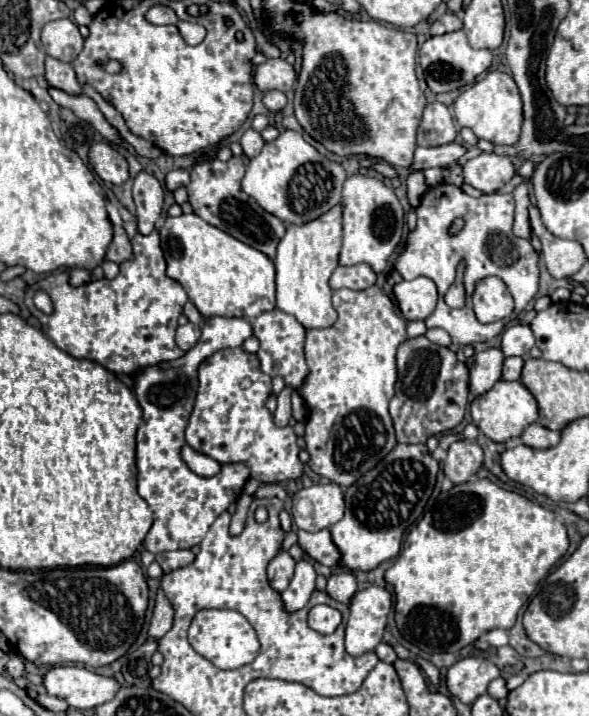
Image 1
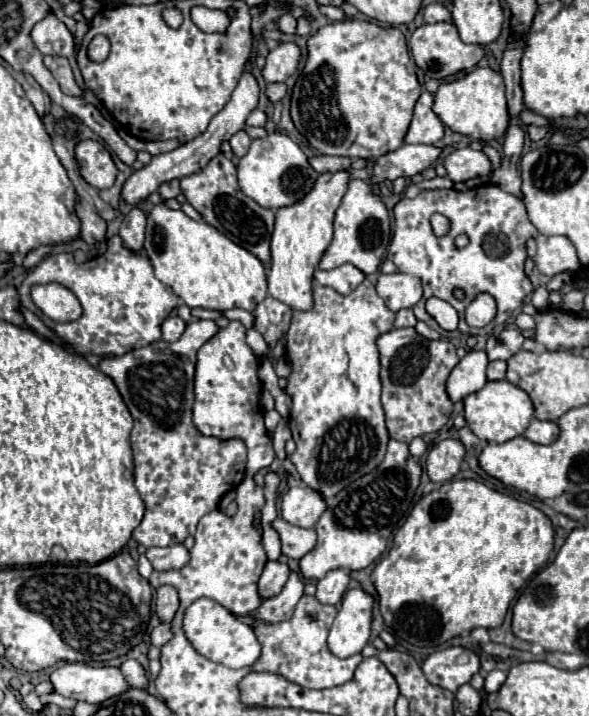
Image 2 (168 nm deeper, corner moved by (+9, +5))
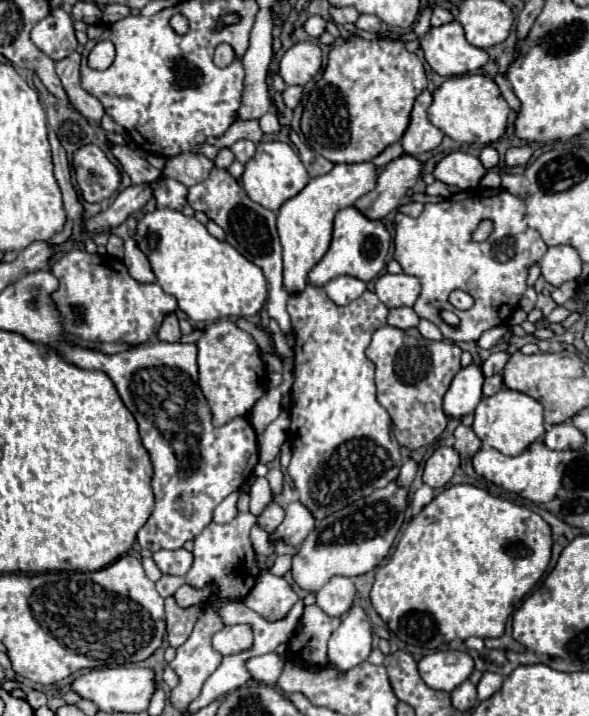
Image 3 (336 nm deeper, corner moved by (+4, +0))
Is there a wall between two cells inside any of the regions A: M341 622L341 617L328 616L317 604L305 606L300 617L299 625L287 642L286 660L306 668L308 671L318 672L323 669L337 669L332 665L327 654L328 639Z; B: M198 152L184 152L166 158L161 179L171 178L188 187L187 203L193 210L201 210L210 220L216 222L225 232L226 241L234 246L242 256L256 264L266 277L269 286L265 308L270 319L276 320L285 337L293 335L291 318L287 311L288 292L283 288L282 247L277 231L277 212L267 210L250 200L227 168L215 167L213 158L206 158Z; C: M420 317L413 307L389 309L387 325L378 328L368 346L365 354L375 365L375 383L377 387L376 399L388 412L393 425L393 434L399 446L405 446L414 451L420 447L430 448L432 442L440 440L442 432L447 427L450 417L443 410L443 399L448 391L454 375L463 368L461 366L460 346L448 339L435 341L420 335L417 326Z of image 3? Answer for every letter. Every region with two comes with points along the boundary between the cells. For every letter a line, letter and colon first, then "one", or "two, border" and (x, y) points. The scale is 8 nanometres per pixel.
A: one
B: two, border (215, 167), (204, 179), (188, 187)
C: two, border (387, 325), (393, 325), (402, 329), (416, 328)

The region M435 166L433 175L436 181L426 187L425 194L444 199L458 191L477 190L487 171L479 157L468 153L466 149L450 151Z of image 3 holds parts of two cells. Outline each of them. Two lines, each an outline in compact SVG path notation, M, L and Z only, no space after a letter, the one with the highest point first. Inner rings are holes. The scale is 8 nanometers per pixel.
M466 149L450 151L435 166L433 175L436 180L455 186L459 191L477 190L487 171L479 157L468 153Z
M436 180L432 185L428 185L425 190L425 194L430 196L441 196L446 199L453 196L453 194L456 194L459 191L459 188L448 186L448 184L444 184L441 180Z

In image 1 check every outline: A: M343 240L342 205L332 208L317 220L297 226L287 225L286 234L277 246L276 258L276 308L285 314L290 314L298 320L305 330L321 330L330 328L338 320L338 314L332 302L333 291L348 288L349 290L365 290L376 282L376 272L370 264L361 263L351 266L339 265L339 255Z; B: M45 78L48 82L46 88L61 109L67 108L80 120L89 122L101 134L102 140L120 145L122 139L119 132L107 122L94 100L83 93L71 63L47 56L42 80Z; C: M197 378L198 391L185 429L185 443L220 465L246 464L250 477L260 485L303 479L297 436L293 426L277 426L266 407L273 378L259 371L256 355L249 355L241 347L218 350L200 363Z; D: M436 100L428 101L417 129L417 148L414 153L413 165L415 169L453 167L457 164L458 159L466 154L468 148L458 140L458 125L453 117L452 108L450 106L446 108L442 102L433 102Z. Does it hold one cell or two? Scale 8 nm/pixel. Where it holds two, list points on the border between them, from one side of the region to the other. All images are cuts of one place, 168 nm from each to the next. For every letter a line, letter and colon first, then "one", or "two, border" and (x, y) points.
A: two, border (339, 265), (329, 277), (329, 286), (332, 291)
B: two, border (48, 88), (50, 86), (70, 94), (83, 94)
C: one
D: two, border (457, 140), (441, 145), (417, 147)

